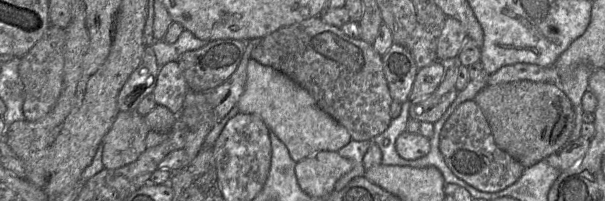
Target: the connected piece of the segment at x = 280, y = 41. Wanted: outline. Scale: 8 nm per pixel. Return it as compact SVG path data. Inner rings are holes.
M320 16L279 28L266 35L251 50L250 58L282 72L306 89L322 110L348 130L353 140L372 141L388 128L392 120L390 107L393 99L384 75L382 56L373 45L360 38L347 36L339 27L324 23Z

